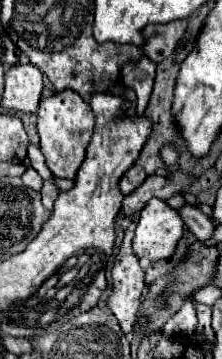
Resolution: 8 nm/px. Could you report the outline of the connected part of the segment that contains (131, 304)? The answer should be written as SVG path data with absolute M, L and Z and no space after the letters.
M131 222L125 230L125 238L119 248L119 256L113 266L113 294L107 300L111 312L121 324L121 330L129 334L133 330L139 306L141 306L141 292L145 288L145 274L139 266L139 258L133 252L131 240L137 222Z

